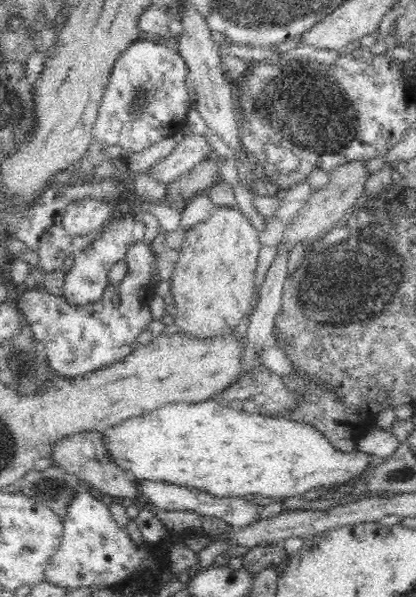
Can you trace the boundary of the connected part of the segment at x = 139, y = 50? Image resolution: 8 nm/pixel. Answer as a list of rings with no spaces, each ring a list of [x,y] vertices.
[[[147,38],[132,42],[129,48],[121,53],[121,57],[112,69],[93,127],[94,139],[121,147],[123,157],[120,158],[120,163],[124,167],[123,163],[126,163],[132,153],[140,153],[150,145],[154,145],[154,142],[168,139],[174,131],[182,131],[186,124],[186,115],[193,108],[186,87],[188,73],[186,61],[178,51],[168,47],[167,43]]]

